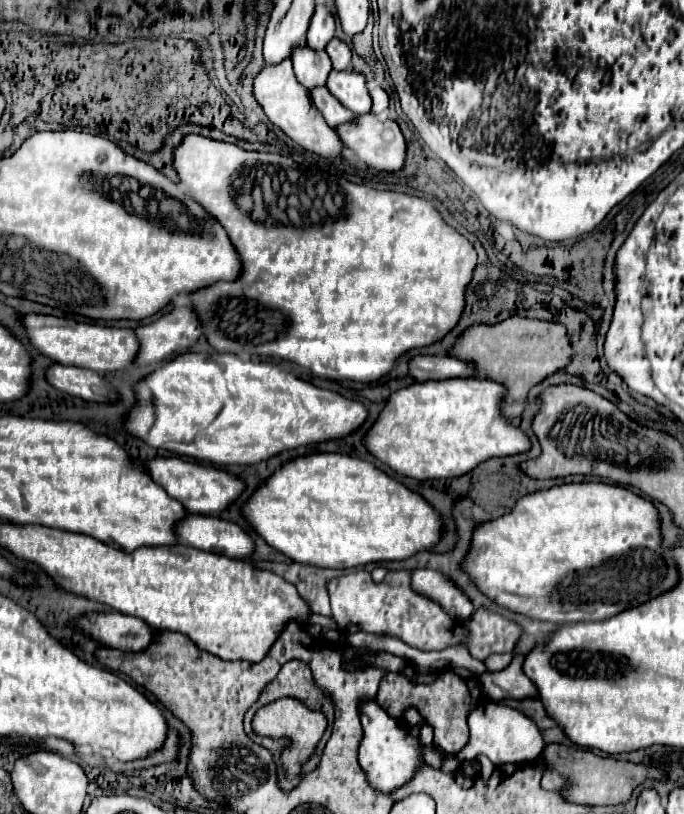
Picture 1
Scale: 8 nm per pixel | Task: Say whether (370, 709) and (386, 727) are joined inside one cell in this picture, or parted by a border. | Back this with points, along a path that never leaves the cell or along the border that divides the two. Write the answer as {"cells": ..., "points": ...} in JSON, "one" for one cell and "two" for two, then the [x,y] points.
{"cells":"one","points":[[380,717]]}

